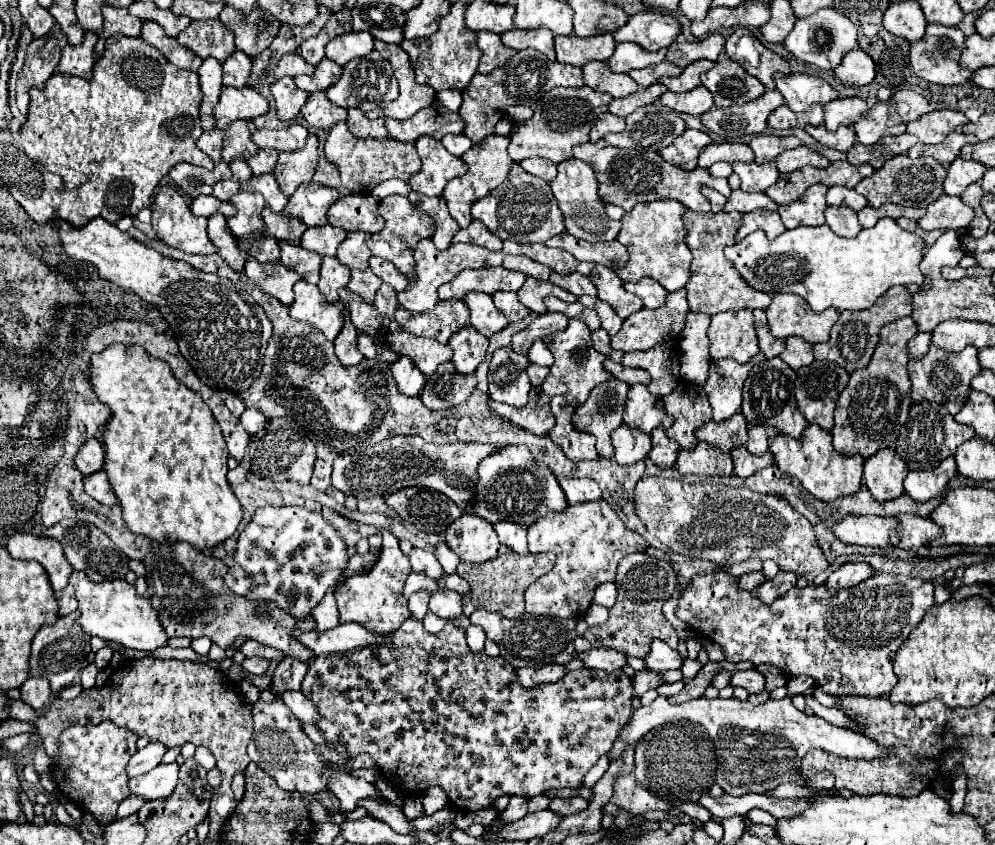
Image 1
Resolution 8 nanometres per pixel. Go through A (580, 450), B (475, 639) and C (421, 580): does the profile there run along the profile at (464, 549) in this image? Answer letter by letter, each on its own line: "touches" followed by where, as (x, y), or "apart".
A: apart
B: apart
C: apart

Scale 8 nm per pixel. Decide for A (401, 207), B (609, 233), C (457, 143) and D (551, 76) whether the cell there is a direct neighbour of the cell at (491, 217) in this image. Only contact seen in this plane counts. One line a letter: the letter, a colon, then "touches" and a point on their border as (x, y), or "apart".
A: apart
B: touches (557, 206)
C: apart
D: apart

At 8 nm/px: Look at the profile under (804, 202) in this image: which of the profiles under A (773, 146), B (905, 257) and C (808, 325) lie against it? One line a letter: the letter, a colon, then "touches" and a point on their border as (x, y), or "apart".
A: apart
B: touches (806, 225)
C: apart

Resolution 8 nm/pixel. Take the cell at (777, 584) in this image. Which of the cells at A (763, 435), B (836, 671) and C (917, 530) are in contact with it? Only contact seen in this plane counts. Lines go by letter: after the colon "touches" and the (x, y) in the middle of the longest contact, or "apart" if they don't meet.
A: apart
B: touches (775, 599)
C: apart

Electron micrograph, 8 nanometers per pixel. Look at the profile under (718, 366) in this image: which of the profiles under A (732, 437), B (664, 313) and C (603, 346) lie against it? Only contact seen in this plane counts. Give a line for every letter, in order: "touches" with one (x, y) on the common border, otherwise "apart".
A: touches (726, 418)
B: apart
C: apart

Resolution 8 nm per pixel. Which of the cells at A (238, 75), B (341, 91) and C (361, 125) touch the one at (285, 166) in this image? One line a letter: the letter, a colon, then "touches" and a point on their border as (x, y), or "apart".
A: apart
B: apart
C: apart

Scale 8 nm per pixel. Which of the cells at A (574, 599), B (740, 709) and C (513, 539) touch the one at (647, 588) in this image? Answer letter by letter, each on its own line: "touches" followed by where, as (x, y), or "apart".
A: touches (622, 558)
B: apart
C: apart

